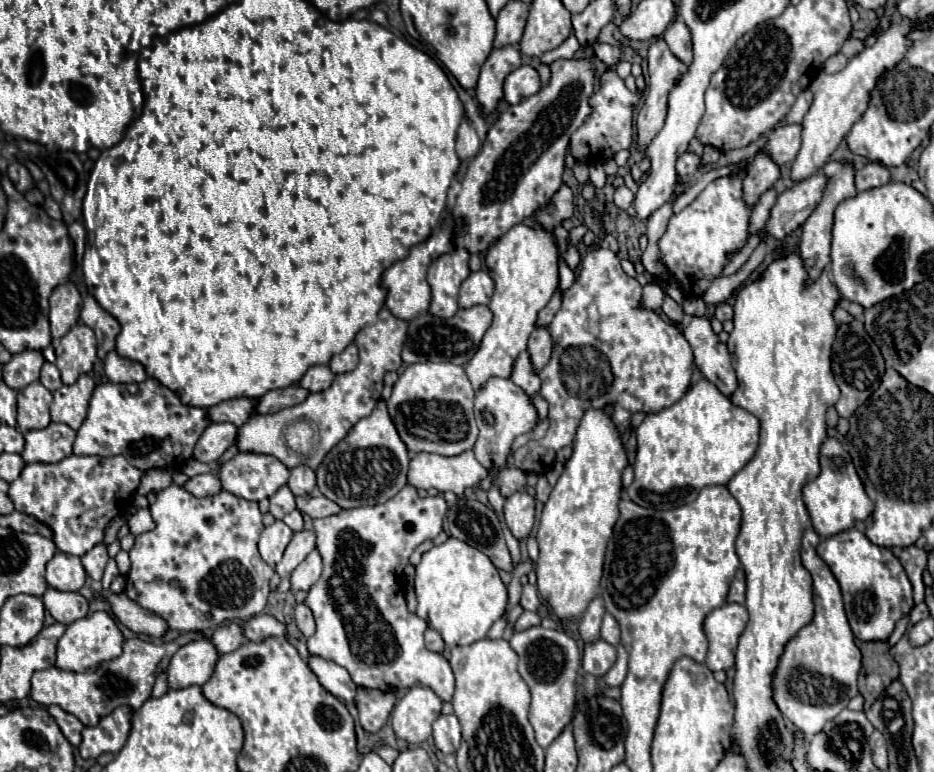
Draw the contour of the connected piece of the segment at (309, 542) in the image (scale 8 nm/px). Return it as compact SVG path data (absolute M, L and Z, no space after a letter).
M313 530L295 532L287 550L285 550L285 554L283 554L281 564L277 566L277 572L281 576L289 576L293 572L293 568L297 564L301 564L311 550L315 550L315 532Z

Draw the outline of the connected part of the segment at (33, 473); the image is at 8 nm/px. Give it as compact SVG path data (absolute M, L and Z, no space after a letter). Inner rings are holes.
M71 454L57 464L27 464L21 476L11 482L9 498L13 500L15 510L37 518L51 528L53 542L61 552L83 556L103 540L107 524L131 504L141 476L143 472L131 466L123 456L101 458Z

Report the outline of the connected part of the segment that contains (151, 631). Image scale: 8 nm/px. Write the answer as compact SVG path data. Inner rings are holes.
M109 594L109 602L111 602L111 612L117 616L117 620L137 634L161 638L169 630L167 622L161 616L145 608L139 608L139 604L129 600L125 594Z

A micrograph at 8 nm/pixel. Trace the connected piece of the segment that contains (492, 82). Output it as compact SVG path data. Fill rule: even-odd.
M513 46L493 48L487 62L481 66L479 82L475 88L475 96L485 112L491 112L495 104L503 98L503 80L509 72L521 66L521 54Z

